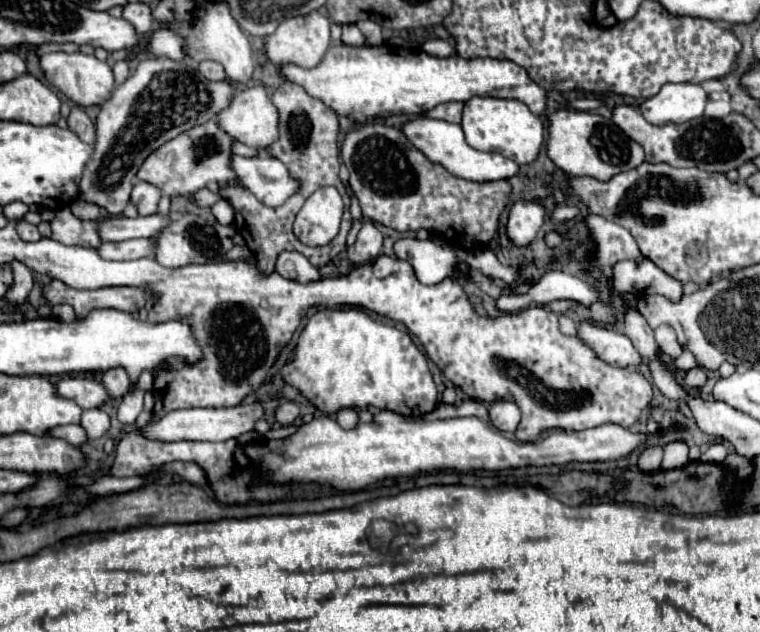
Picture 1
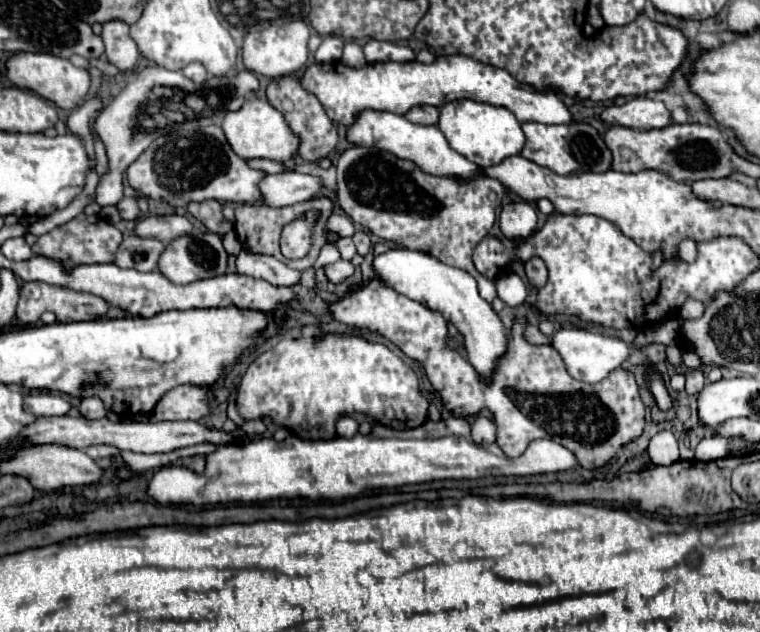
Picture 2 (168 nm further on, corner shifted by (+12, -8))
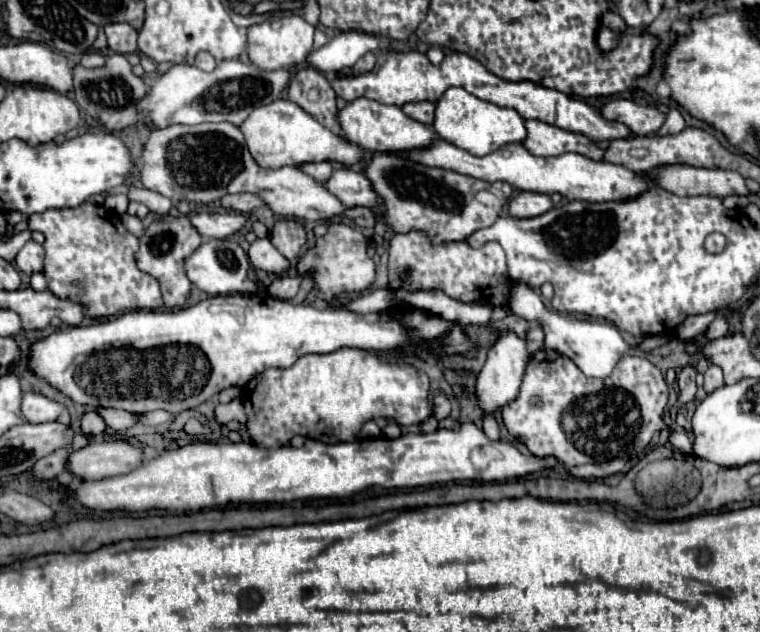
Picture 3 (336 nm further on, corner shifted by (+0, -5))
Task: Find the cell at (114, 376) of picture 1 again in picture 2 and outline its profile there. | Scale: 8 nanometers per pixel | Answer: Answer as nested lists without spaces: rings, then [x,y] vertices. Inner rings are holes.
[[[91,396],[91,398],[83,398],[81,404],[79,404],[79,410],[85,418],[91,418],[91,420],[97,420],[97,418],[105,418],[107,416],[107,408],[105,408],[105,402],[99,398],[99,396]]]

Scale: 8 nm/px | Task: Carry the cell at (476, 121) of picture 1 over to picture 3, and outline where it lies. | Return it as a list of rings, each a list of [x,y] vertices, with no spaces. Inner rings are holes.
[[[449,87],[439,97],[439,101],[435,101],[435,105],[437,109],[433,127],[439,133],[439,137],[473,155],[487,155],[507,143],[521,143],[527,137],[525,119],[517,111],[483,101],[461,87]]]

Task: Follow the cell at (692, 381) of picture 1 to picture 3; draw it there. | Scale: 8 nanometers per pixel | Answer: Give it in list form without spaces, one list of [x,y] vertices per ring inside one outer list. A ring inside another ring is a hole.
[[[711,365],[711,367],[705,371],[705,385],[703,385],[703,389],[705,389],[707,393],[713,393],[713,391],[719,389],[721,385],[725,385],[725,383],[723,383],[723,371],[721,371],[717,365]]]

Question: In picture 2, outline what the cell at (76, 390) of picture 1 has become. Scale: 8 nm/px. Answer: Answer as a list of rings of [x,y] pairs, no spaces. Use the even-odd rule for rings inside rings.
[[[29,394],[25,396],[25,410],[35,416],[63,416],[71,408],[71,402],[59,394]]]

